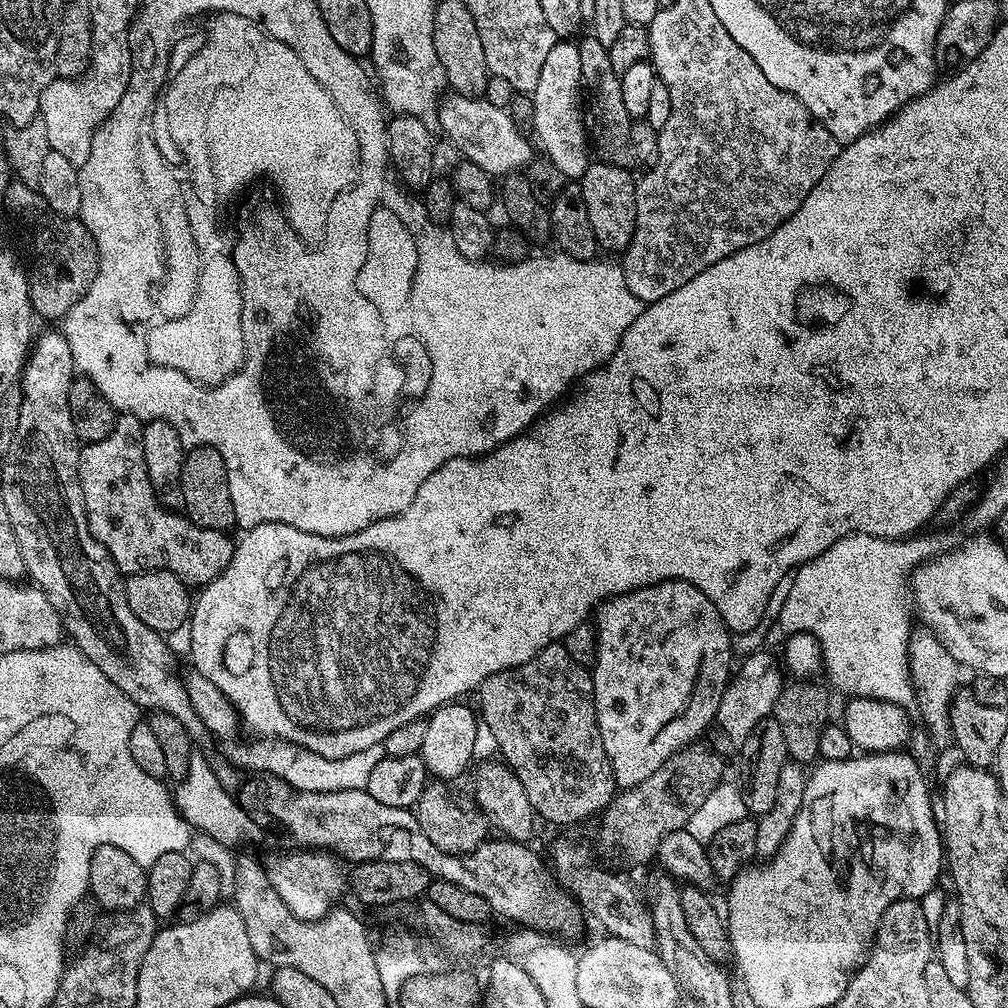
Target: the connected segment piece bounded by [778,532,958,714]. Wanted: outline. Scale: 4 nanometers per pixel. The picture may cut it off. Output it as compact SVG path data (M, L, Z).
M855 532L846 538L842 538L838 542L834 542L834 546L830 546L826 550L822 550L822 554L818 554L812 560L807 560L804 564L799 565L795 569L792 576L792 585L790 586L790 594L786 594L786 602L782 602L782 606L778 609L780 616L780 628L784 634L796 632L810 632L814 638L820 643L821 654L823 656L823 669L832 679L831 687L833 689L841 688L845 692L845 697L853 698L860 697L862 699L876 699L882 702L892 703L894 706L903 708L909 714L917 711L916 707L916 691L912 685L910 678L910 670L908 669L908 639L914 631L914 620L910 615L910 577L917 568L926 560L932 559L934 556L940 555L942 552L947 552L957 547L958 540L955 540L948 532L932 532L929 536L925 534L917 534L911 538L903 540L886 540L877 536L870 536Z

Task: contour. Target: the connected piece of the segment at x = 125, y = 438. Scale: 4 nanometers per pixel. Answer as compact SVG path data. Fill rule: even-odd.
M122 412L116 417L114 430L110 430L110 434L102 438L102 442L81 447L80 485L90 534L94 534L97 542L108 551L121 574L149 572L157 568L173 572L189 586L206 585L218 578L222 570L226 570L232 557L233 537L228 532L200 528L187 516L160 503L160 498L150 482L150 474L146 474L146 458L142 446L144 426L145 421L139 420L134 414Z

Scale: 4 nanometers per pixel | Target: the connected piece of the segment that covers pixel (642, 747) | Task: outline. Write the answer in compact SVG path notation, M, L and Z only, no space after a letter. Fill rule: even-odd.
M663 580L657 584L651 584L649 588L639 588L633 592L626 592L623 596L613 596L605 600L595 609L594 627L598 638L598 654L590 671L594 686L598 730L602 734L602 746L606 746L606 754L612 763L612 773L617 785L621 789L633 788L635 784L641 784L643 780L650 778L650 774L654 774L654 770L662 767L668 757L676 755L685 746L699 741L696 739L707 730L708 723L712 724L715 721L723 692L728 688L730 669L733 667L734 640L728 631L728 625L725 624L719 610L714 606L714 602L710 602L710 598L706 598L706 594L698 590L698 586L685 580Z

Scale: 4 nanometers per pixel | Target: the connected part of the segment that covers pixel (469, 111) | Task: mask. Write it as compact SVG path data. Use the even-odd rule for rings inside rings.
M445 95L438 104L439 116L441 130L452 139L452 144L461 152L461 157L482 166L482 170L494 178L503 178L510 172L527 169L534 159L532 148L528 145L529 137L518 134L507 111L498 106L490 106L490 102L482 98Z

